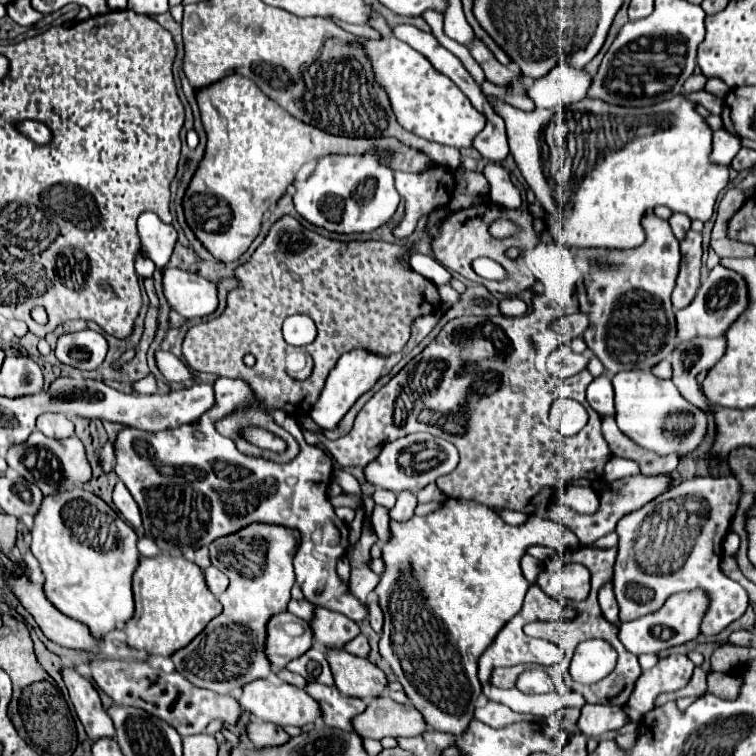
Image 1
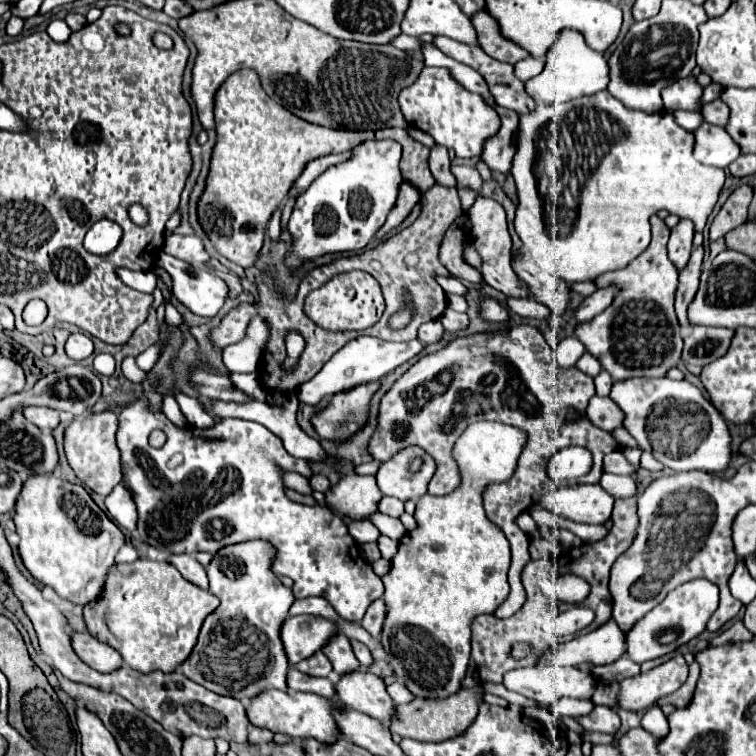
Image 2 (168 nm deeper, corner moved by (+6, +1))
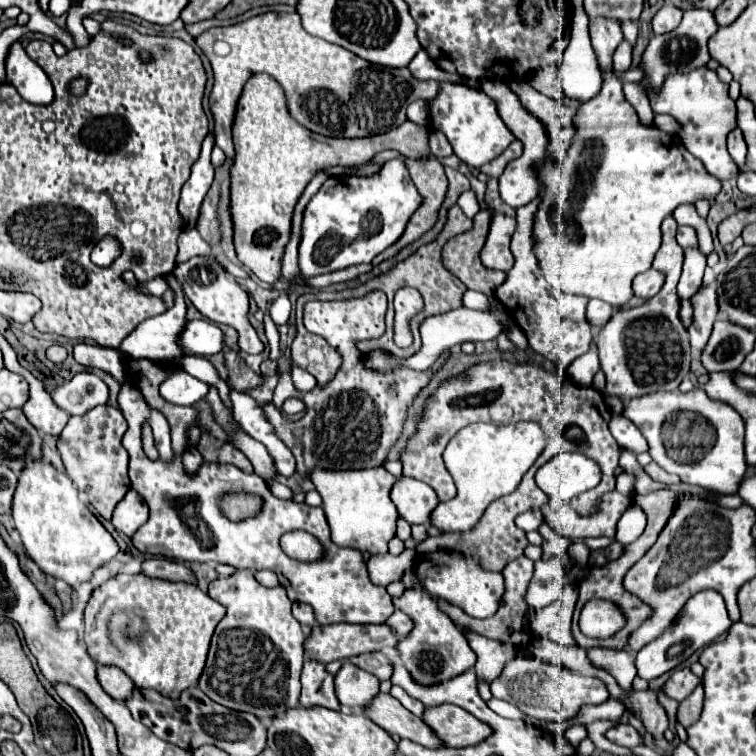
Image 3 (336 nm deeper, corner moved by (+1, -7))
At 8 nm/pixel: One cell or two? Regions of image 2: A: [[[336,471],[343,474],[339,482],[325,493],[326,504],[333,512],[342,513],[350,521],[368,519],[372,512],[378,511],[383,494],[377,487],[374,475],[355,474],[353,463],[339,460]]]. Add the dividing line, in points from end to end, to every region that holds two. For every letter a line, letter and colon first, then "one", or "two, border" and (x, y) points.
A: one

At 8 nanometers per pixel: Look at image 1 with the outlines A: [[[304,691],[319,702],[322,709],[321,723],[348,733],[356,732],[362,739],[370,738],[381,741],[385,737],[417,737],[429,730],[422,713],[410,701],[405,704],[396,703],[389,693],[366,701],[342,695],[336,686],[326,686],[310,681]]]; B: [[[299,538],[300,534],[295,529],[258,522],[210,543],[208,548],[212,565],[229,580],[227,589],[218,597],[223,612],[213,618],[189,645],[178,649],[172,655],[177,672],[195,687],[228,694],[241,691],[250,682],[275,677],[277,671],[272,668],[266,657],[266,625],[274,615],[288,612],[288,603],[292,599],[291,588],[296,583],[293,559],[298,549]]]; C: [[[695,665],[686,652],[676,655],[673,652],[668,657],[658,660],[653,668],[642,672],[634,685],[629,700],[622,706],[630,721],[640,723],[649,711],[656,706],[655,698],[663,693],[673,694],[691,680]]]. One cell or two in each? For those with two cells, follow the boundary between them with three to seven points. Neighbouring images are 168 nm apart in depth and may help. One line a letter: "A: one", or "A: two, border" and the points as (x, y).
A: two, border (367, 701), (364, 710), (351, 720), (354, 731)
B: one
C: one

